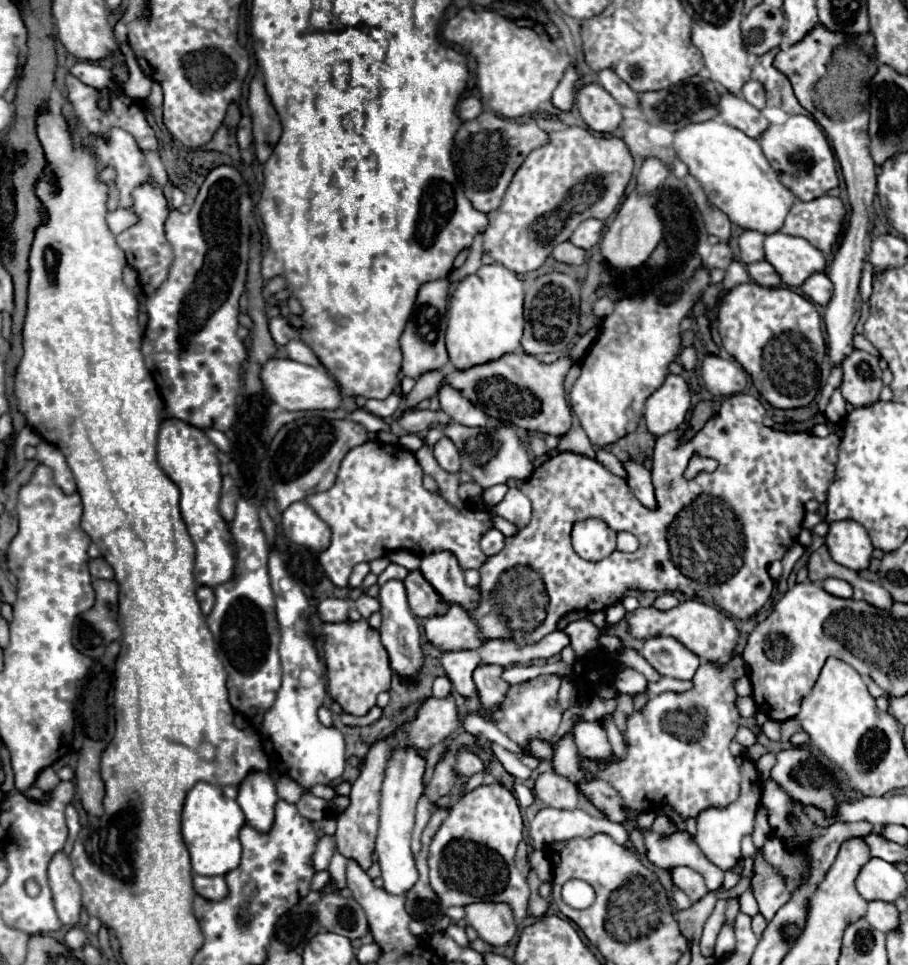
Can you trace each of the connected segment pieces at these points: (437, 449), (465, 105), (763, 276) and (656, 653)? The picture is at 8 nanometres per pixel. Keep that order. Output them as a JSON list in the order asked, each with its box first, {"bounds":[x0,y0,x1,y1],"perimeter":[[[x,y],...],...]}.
[{"bounds":[433,438,461,472],"perimeter":[[[441,438],[435,446],[433,446],[433,456],[437,460],[437,464],[447,470],[447,472],[459,472],[461,466],[461,456],[457,452],[457,446],[449,440],[449,438]]]},{"bounds":[457,98,483,120],"perimeter":[[[465,98],[461,104],[459,104],[459,108],[457,108],[457,112],[459,112],[459,118],[461,120],[473,120],[473,118],[477,118],[481,112],[483,112],[483,104],[481,104],[481,100],[479,98]]]},{"bounds":[747,260,783,286],"perimeter":[[[765,260],[749,264],[747,266],[747,272],[753,278],[753,282],[757,282],[761,286],[781,286],[783,284],[781,282],[781,276],[777,276],[775,268],[769,262],[765,262]]]},{"bounds":[641,636,701,680],"perimeter":[[[653,636],[645,640],[641,654],[661,676],[679,680],[691,680],[701,664],[699,656],[693,656],[693,652],[671,636]]]}]

